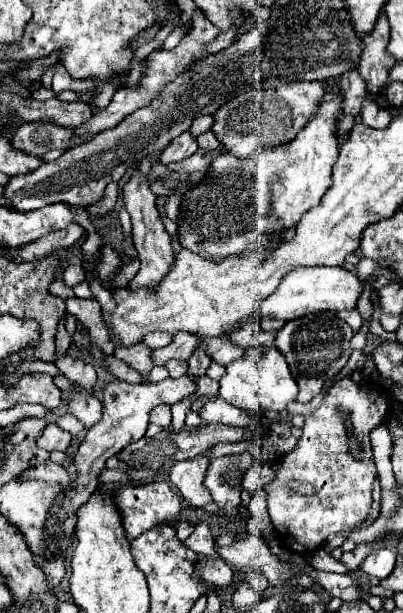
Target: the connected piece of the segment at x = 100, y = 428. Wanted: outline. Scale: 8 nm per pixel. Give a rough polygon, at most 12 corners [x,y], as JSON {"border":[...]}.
{"border":[[188,375],[146,385],[110,383],[104,413],[74,457],[94,491],[104,461],[146,433],[150,411],[192,395]]}

